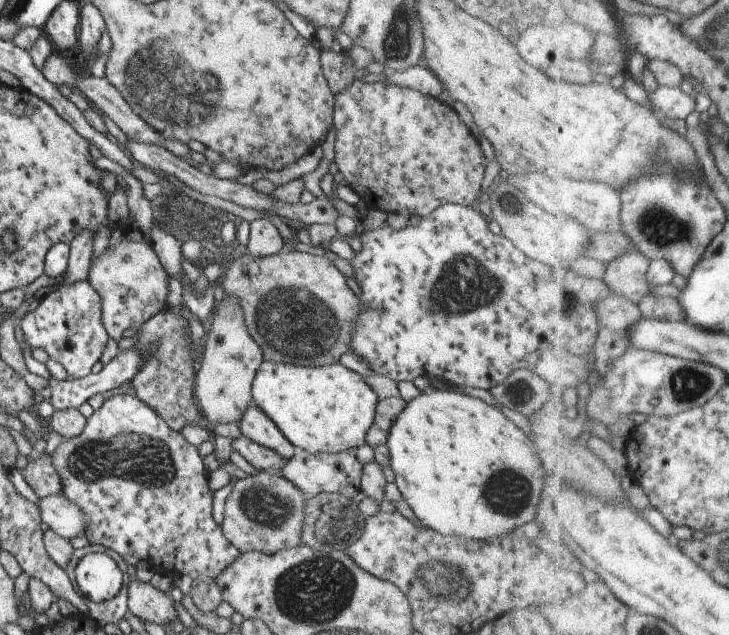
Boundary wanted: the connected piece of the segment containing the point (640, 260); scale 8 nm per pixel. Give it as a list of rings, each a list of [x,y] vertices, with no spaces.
[[[638,249],[631,250],[607,264],[601,281],[607,284],[612,295],[623,296],[638,304],[652,287],[647,282],[647,270],[650,265],[651,260],[645,254]]]

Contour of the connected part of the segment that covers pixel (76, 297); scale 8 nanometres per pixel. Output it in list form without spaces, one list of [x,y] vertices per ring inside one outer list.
[[[79,280],[75,284],[65,284],[65,286],[56,285],[43,291],[35,310],[19,320],[19,328],[26,344],[32,350],[38,348],[43,350],[48,358],[59,363],[65,369],[71,379],[84,378],[89,373],[91,366],[102,360],[102,351],[108,339],[102,324],[99,296],[85,280]]]

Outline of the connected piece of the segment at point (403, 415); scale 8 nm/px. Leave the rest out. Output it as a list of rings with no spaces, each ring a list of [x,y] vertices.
[[[427,389],[405,402],[405,408],[389,426],[385,447],[401,499],[427,529],[441,535],[490,541],[500,540],[501,534],[525,522],[541,522],[545,528],[549,524],[547,518],[541,520],[537,510],[545,474],[539,456],[529,438],[497,407],[453,390]]]

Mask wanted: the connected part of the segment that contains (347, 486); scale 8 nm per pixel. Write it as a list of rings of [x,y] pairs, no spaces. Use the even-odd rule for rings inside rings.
[[[295,448],[294,454],[285,460],[285,464],[274,473],[279,478],[291,482],[304,498],[323,493],[339,494],[347,499],[357,499],[360,491],[360,476],[362,466],[349,452],[337,452],[337,454],[319,453],[310,454],[302,449]]]

